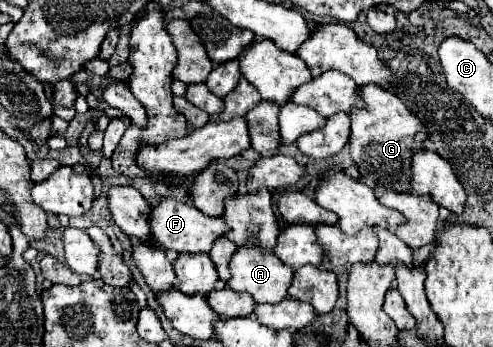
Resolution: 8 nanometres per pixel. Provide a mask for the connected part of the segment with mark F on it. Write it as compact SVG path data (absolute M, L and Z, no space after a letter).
M162 198L160 200L160 204L152 210L150 228L152 228L154 240L164 250L174 250L178 254L182 254L182 252L208 254L212 244L214 244L214 240L218 240L218 238L222 238L226 234L224 218L210 218L210 216L202 214L196 206L176 202L174 198Z

